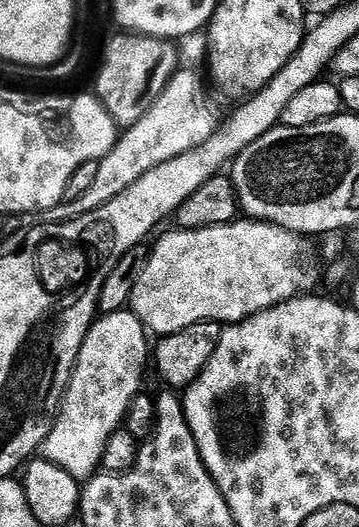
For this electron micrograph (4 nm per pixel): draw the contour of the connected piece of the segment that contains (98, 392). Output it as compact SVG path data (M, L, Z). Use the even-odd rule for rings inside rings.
M129 309L113 311L107 315L99 314L90 324L79 357L75 361L74 373L65 390L65 398L54 420L54 427L40 448L47 461L60 465L60 469L64 469L74 479L85 481L99 470L102 454L112 433L123 426L130 402L143 390L142 374L146 371L146 363L148 367L146 338L146 328Z

